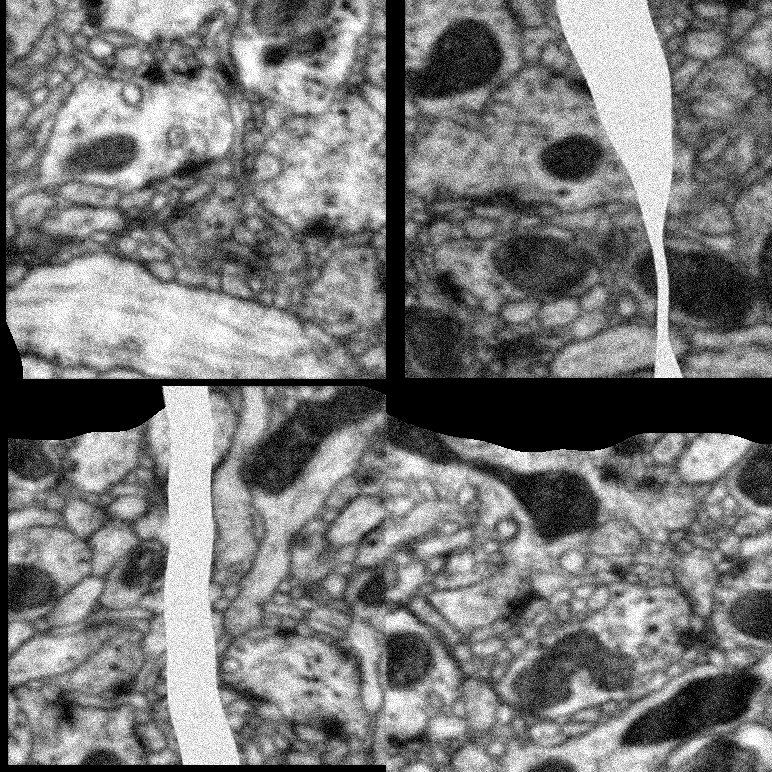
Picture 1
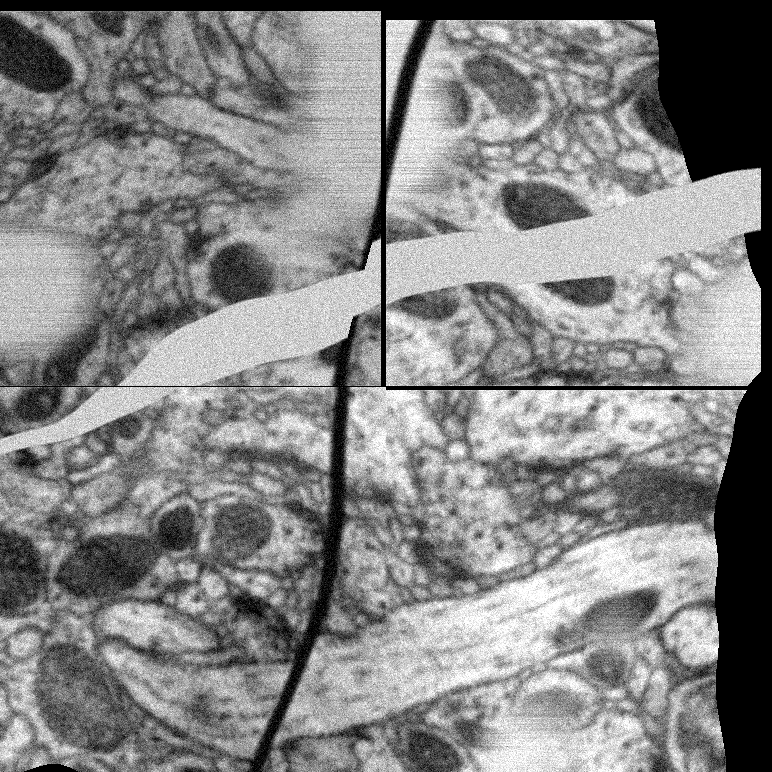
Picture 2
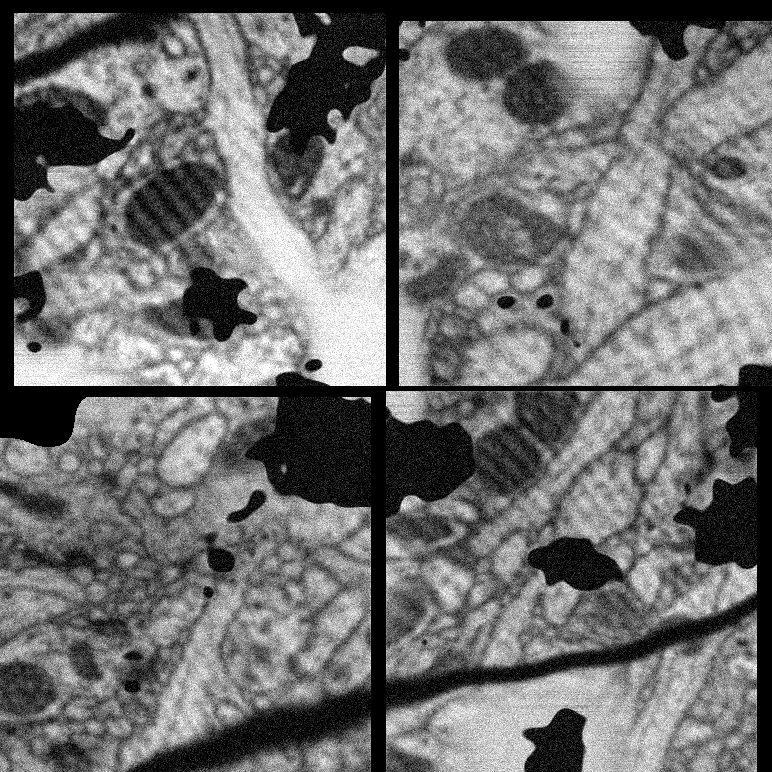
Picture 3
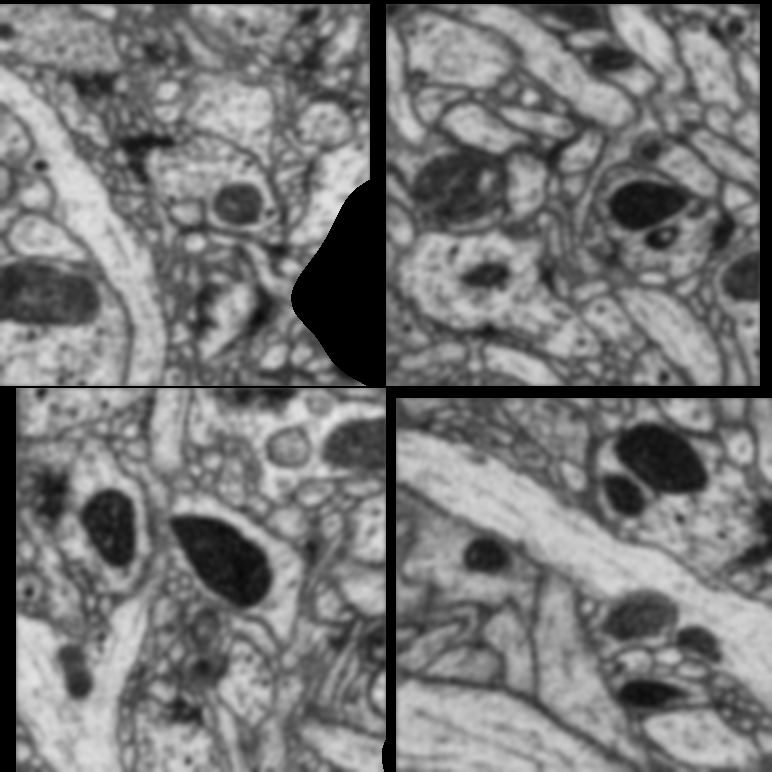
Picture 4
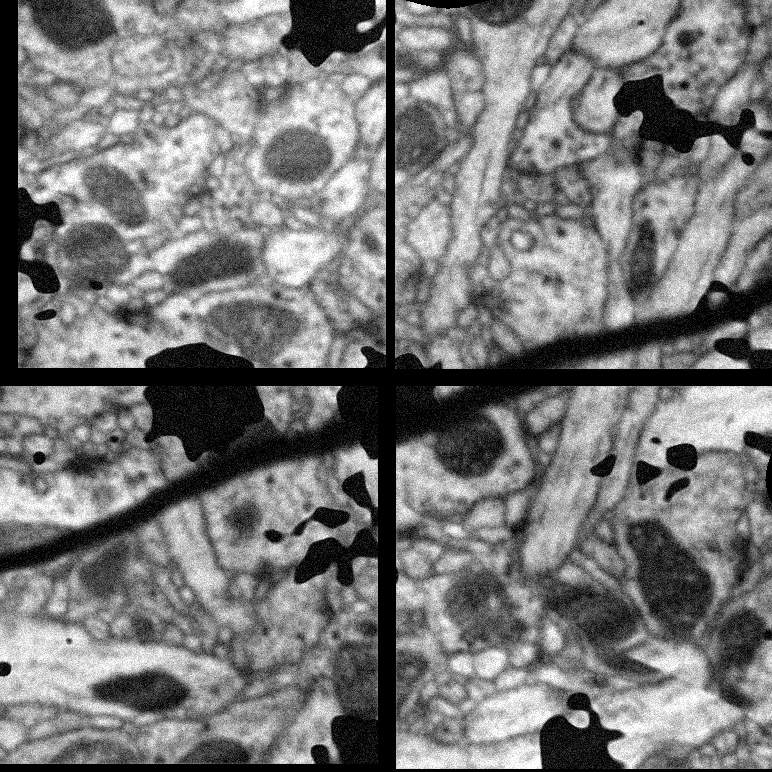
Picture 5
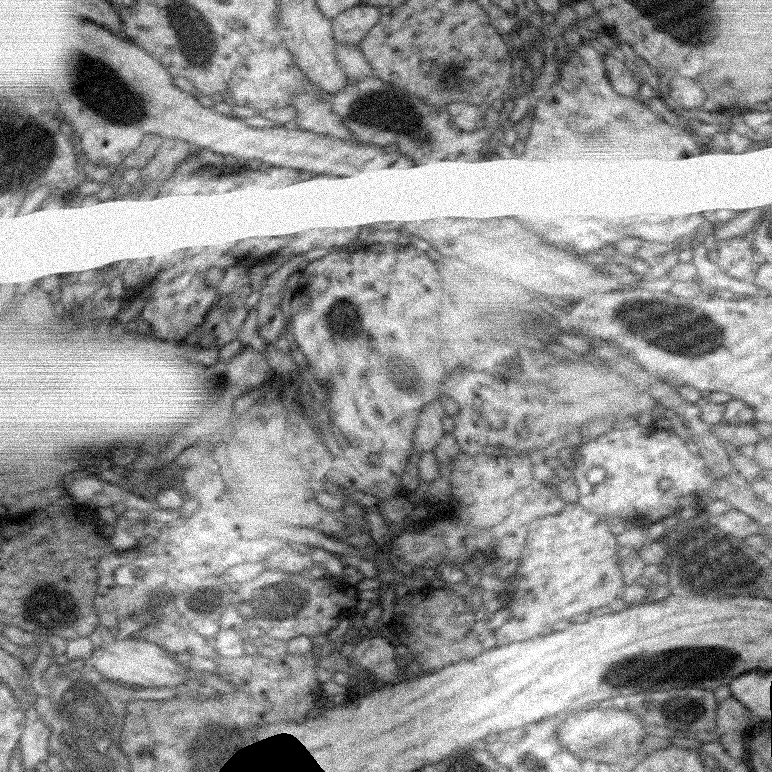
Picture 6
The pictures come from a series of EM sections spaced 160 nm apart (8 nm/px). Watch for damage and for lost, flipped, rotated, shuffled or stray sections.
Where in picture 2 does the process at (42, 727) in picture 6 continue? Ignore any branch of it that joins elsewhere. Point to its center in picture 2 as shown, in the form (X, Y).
(18, 734)

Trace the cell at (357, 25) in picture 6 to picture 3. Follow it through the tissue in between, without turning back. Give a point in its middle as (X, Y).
(335, 625)

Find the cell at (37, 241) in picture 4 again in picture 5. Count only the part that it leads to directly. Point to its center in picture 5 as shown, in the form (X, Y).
(292, 258)

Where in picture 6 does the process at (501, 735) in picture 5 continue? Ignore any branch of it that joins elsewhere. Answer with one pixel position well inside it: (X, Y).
(129, 660)

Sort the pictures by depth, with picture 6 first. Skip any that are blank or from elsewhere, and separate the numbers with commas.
6, 2, 1, 5, 3, 4

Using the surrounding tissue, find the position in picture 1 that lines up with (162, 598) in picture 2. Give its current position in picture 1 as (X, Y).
(633, 317)

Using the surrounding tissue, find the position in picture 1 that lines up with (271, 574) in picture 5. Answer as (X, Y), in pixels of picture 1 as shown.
(331, 244)

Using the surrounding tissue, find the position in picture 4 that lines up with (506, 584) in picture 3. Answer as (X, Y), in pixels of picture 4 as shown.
(546, 124)

